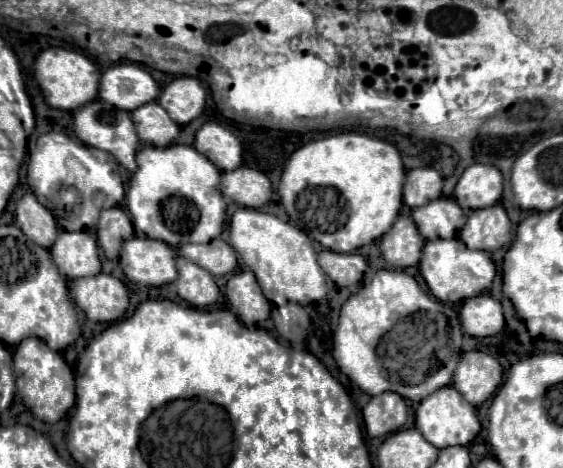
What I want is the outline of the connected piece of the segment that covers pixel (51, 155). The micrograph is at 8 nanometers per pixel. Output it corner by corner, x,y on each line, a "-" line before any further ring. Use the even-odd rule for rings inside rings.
56,131
40,135
34,149
29,152
28,185
34,191
36,199
46,207
54,205
52,201
62,187
74,187
78,191
82,201
82,215
74,221
68,221
68,225
64,225
68,227
68,231
82,231
94,227
102,209
116,207
124,198
123,182
118,173
118,161
110,153
84,145

